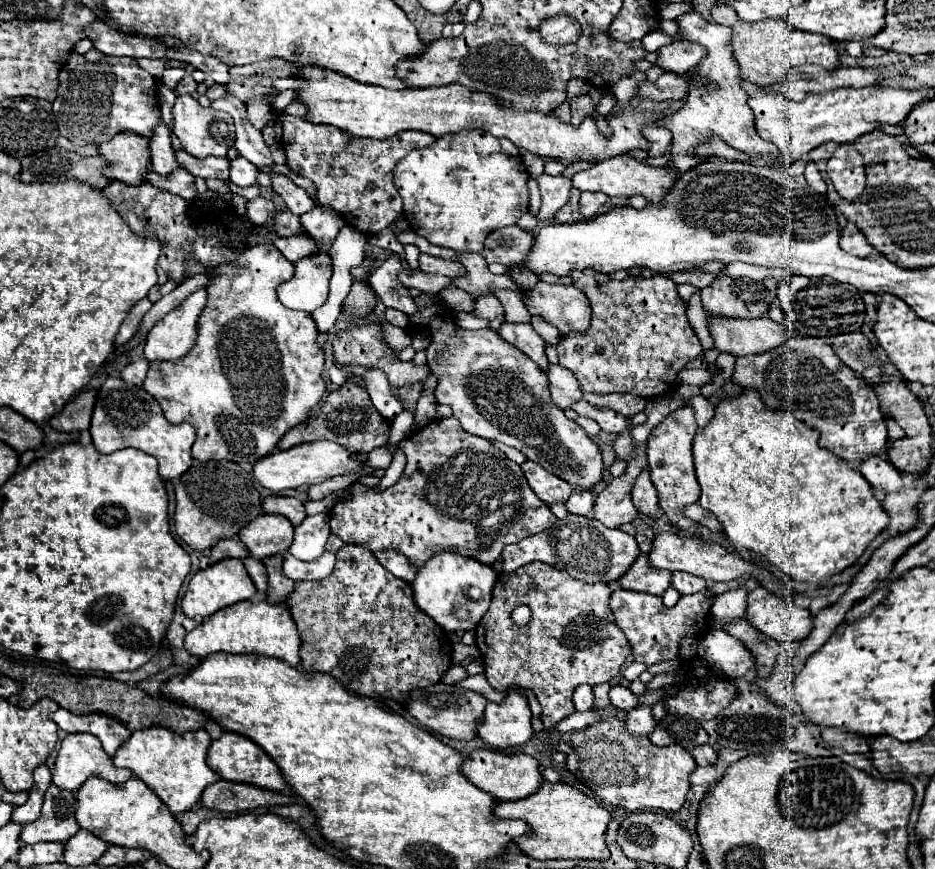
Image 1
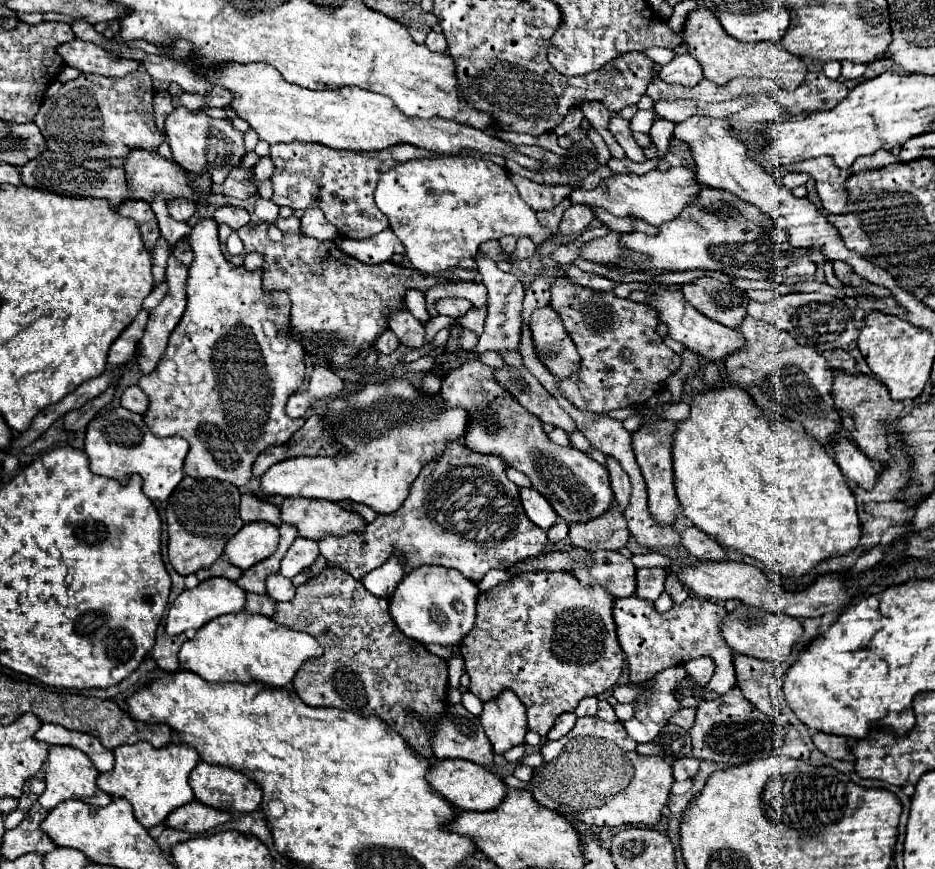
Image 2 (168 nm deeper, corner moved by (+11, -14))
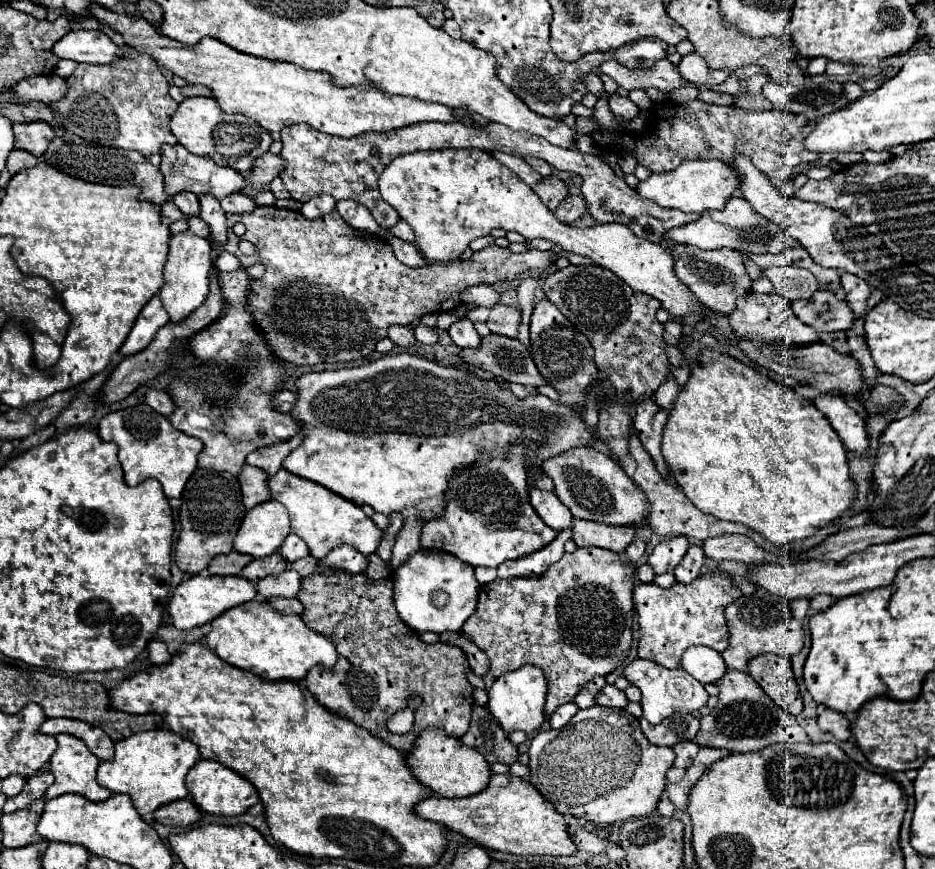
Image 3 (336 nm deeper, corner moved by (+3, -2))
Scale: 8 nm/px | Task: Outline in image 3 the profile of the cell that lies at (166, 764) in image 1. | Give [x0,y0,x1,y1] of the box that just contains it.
[97,730,197,816]

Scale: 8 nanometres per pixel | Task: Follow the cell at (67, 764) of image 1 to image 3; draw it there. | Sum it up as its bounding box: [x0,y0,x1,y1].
[45,734,111,802]

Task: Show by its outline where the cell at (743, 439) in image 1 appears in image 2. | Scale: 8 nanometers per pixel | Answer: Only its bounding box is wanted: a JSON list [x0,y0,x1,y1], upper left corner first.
[673,386,863,580]

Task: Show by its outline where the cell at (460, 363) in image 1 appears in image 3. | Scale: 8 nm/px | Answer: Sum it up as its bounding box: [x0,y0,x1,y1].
[545,448,649,526]

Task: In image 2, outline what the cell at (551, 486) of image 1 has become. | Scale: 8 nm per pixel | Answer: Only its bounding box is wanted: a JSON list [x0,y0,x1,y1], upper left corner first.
[519,488,559,530]

